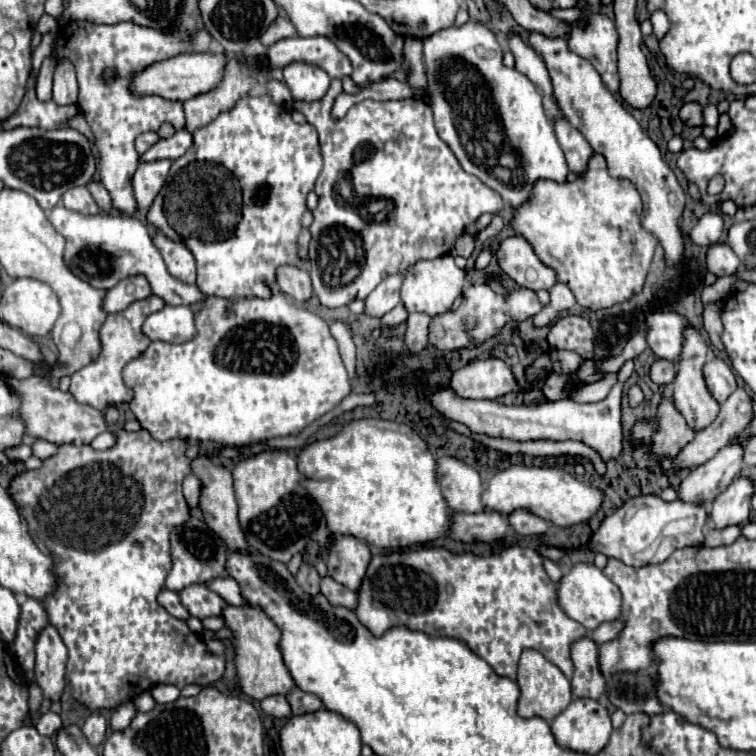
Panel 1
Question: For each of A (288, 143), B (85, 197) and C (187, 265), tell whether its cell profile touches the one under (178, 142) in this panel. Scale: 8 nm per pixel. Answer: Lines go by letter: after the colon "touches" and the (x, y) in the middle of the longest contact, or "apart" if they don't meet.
A: touches (186, 150)
B: apart
C: apart

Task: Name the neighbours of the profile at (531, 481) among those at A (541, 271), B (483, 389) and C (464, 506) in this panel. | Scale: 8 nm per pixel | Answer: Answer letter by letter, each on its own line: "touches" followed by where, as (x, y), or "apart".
A: apart
B: apart
C: touches (482, 496)

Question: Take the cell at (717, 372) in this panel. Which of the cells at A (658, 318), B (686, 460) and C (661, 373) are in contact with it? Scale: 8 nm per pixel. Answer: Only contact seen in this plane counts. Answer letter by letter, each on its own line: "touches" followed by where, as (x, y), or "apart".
A: apart
B: touches (729, 395)
C: apart

